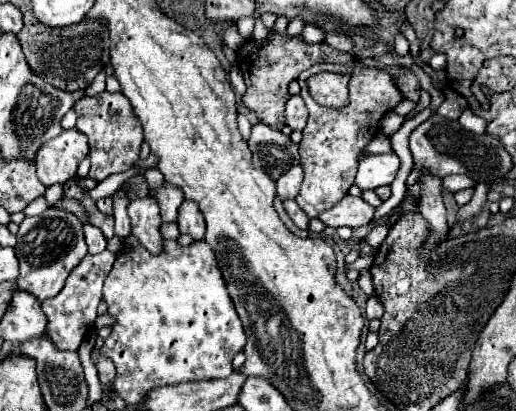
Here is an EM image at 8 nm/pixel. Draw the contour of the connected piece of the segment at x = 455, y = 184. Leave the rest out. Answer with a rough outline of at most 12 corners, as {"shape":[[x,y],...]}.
{"shape":[[450,175],[442,179],[448,191],[474,187],[476,183],[462,175]]}

